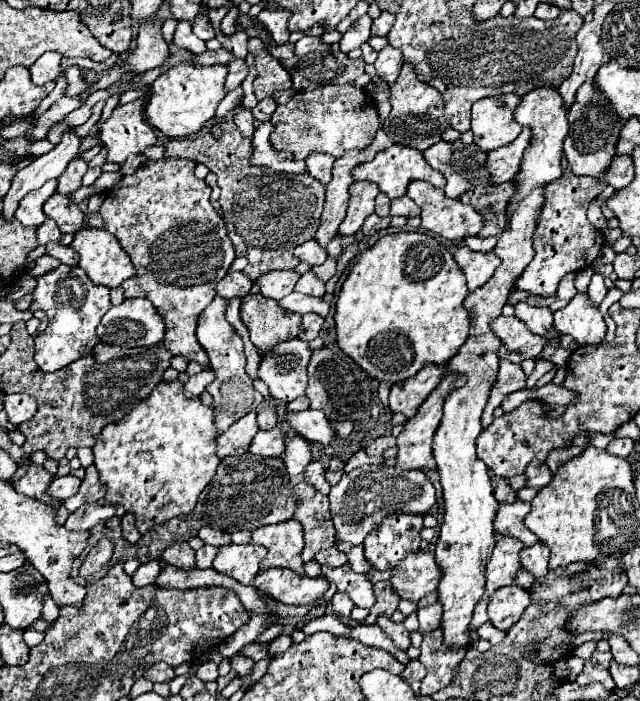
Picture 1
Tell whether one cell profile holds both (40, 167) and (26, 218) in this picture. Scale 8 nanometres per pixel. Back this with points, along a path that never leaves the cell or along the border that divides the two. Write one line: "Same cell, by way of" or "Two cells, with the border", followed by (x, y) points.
Two cells, with the border (14, 219), (19, 202), (29, 192), (38, 190), (49, 180), (58, 179)

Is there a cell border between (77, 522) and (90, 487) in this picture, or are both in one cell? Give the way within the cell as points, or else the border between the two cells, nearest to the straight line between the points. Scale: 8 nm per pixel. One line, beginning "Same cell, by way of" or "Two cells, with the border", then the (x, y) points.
Two cells, with the border (70, 513), (75, 512), (75, 510), (78, 510), (79, 508), (81, 508), (81, 506), (84, 506), (85, 504), (103, 502)

